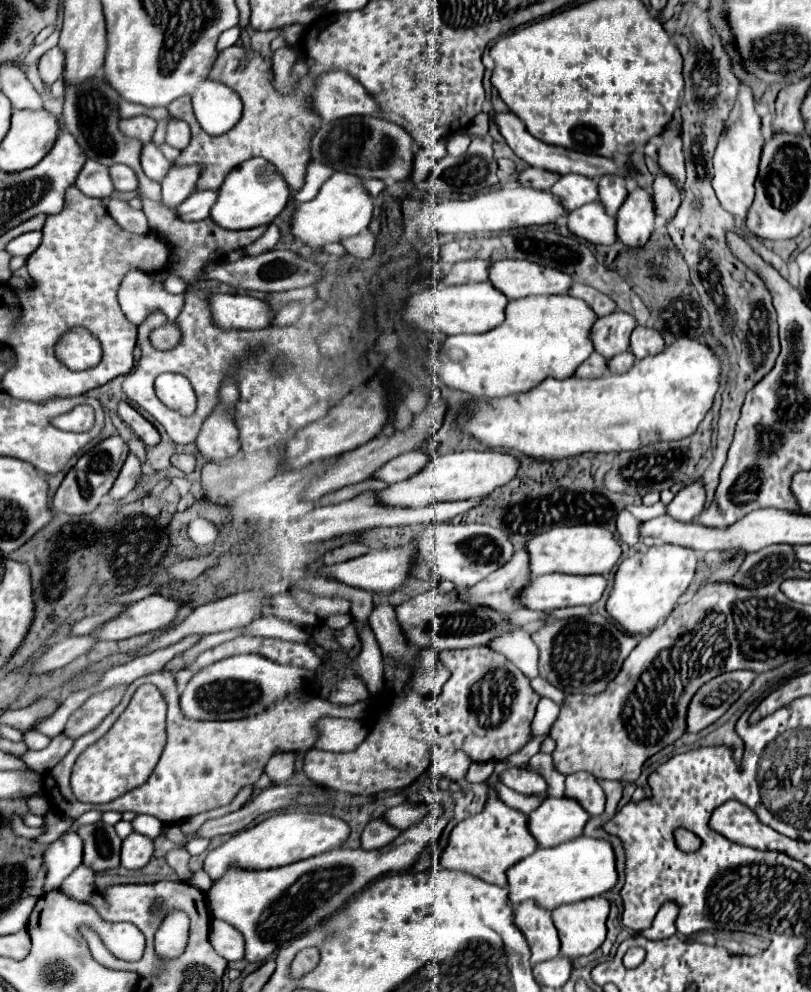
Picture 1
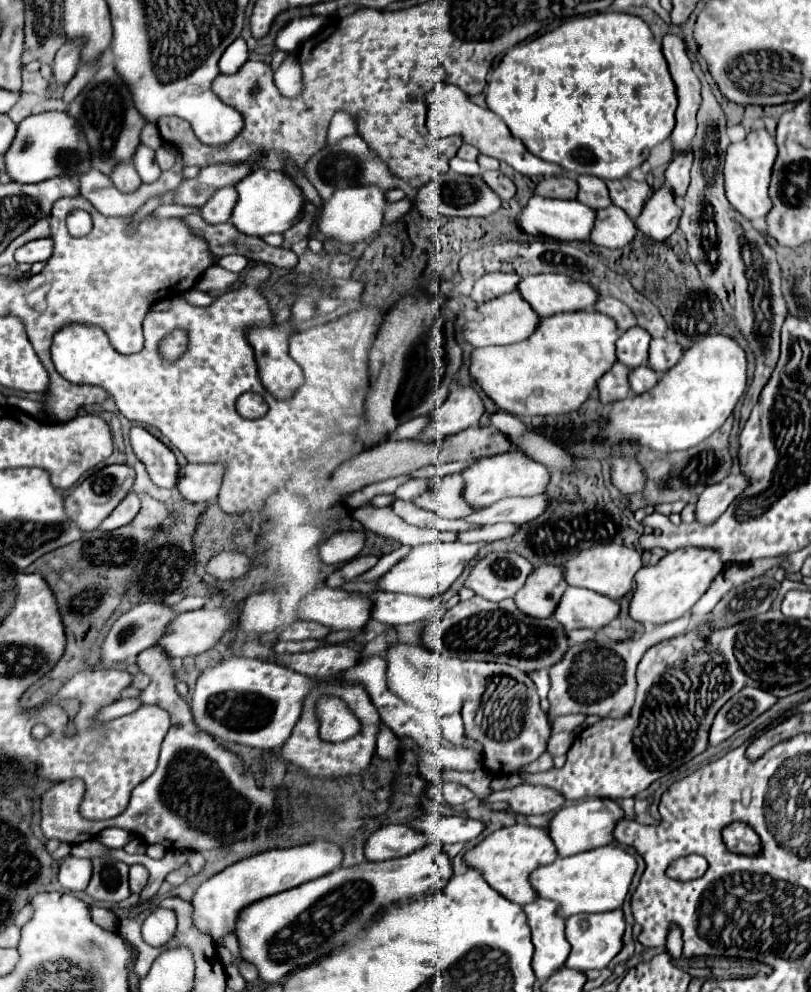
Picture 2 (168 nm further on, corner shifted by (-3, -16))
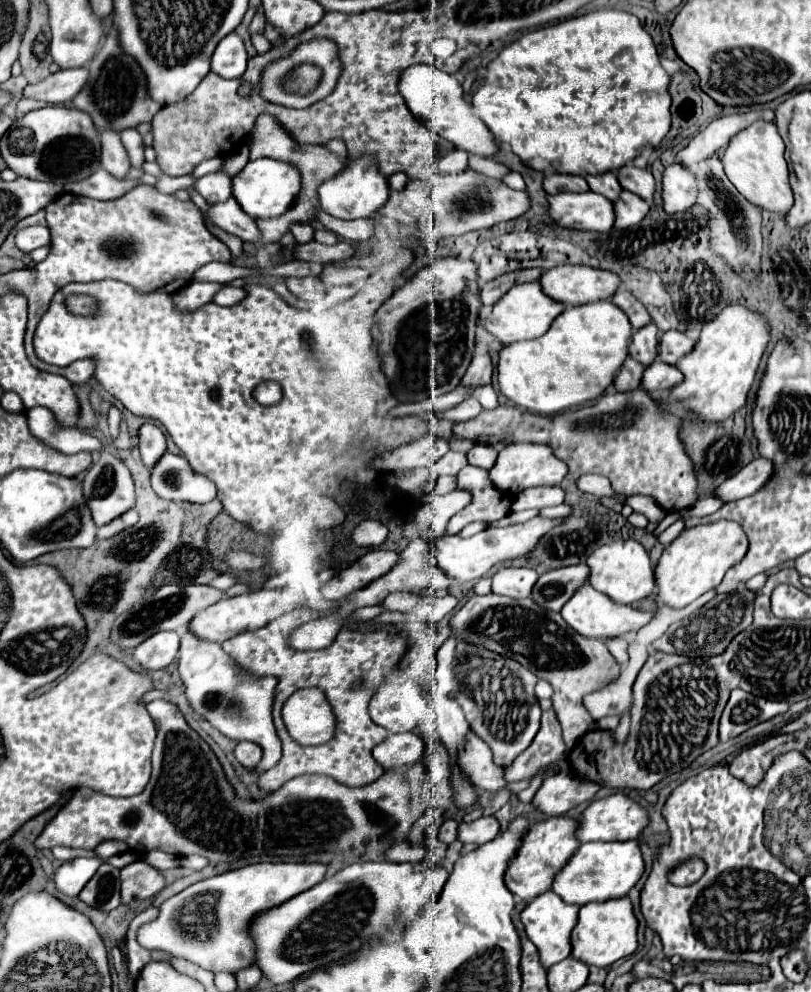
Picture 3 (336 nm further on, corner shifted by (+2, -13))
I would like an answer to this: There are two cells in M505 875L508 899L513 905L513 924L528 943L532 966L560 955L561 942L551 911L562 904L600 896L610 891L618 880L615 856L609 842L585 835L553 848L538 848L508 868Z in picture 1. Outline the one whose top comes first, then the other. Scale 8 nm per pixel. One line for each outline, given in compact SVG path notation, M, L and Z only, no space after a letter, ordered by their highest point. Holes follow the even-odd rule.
M580 835L553 848L538 848L505 872L508 899L512 905L533 901L544 911L553 911L562 904L600 896L610 891L618 880L613 849L609 842Z
M533 901L513 905L513 924L529 946L532 966L560 955L561 942L554 927L551 911L536 907Z

